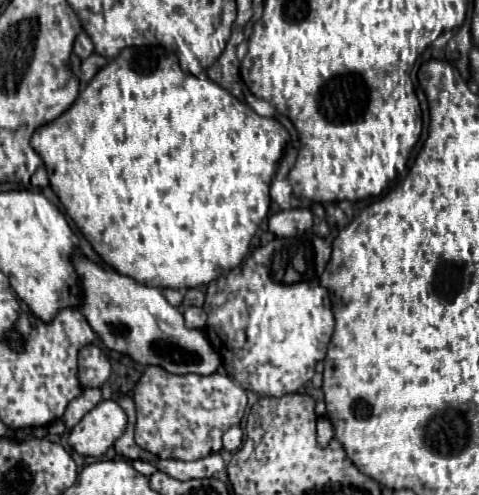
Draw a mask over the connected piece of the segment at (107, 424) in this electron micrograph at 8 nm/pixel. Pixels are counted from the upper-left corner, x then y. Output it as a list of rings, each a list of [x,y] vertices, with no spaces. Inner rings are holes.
[[[99,401],[69,433],[69,445],[79,455],[99,457],[121,435],[127,425],[125,411],[115,401]]]

